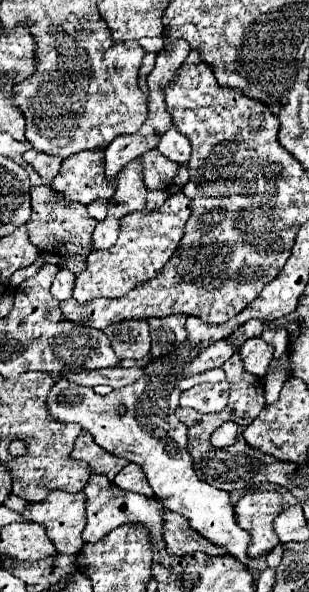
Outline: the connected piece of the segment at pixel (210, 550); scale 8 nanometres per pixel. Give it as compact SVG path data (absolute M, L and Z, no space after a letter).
M166 510L164 514L164 540L166 540L166 548L172 554L178 556L186 556L192 552L204 552L210 556L218 556L218 554L226 554L224 546L212 544L210 540L206 540L202 534L194 532L186 520L170 510Z

